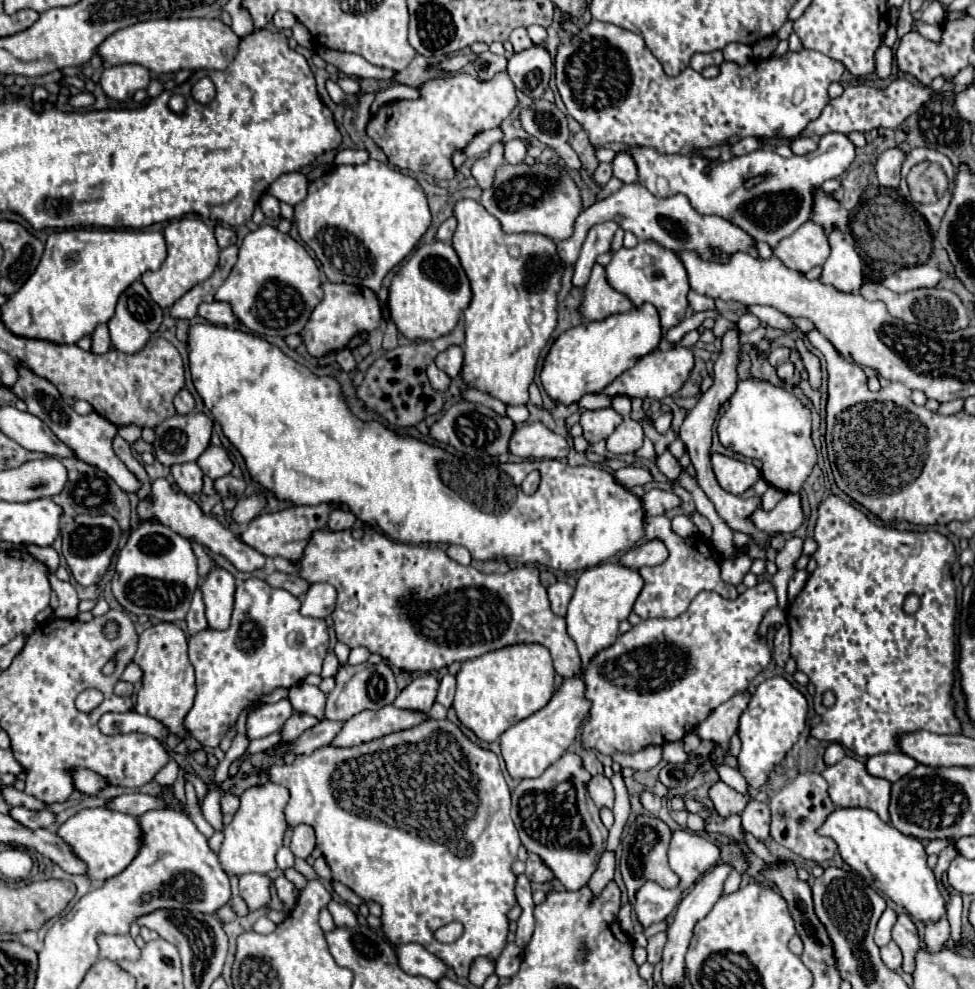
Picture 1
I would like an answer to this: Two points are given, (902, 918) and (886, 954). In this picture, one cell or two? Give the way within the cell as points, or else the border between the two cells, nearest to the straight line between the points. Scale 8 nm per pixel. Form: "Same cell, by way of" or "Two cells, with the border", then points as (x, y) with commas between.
Two cells, with the border (892, 941), (895, 941), (897, 943), (897, 946), (899, 946), (899, 948), (901, 949), (903, 955), (902, 966)

